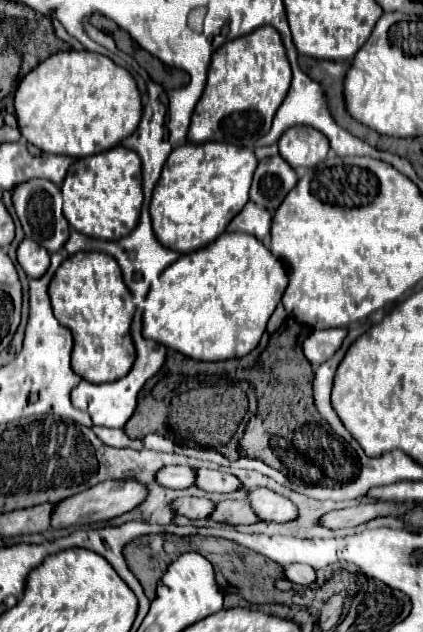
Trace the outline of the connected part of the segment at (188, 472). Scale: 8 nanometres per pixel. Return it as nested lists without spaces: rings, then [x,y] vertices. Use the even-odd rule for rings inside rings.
[[[166,466],[158,472],[158,482],[168,488],[190,488],[196,486],[196,470],[190,466]]]

